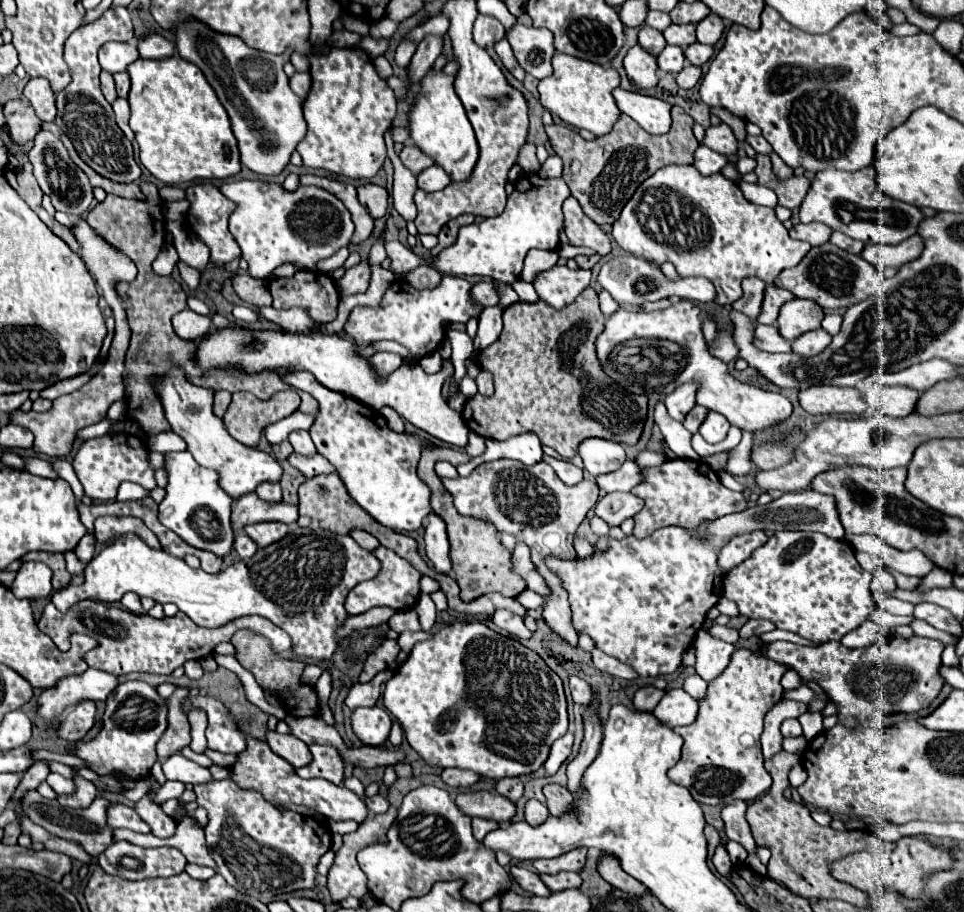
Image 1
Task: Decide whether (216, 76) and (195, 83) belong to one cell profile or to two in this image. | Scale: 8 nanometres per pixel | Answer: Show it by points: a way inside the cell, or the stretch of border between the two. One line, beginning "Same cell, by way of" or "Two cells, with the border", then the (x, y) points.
Two cells, with the border (177, 53), (183, 59), (189, 61), (189, 63), (194, 63), (201, 69), (205, 79), (207, 79), (207, 83), (215, 90), (221, 105), (229, 114)

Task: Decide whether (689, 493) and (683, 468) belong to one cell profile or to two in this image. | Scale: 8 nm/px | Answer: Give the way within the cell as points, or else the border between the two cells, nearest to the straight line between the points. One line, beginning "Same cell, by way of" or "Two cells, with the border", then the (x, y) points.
Same cell, by way of (694, 489)

